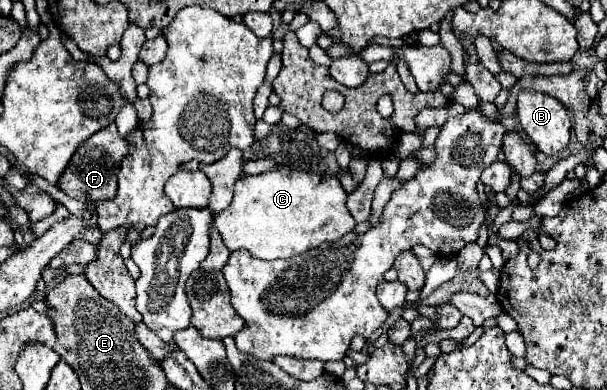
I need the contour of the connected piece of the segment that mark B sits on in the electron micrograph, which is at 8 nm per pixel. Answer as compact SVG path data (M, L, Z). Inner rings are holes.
M521 90L517 96L517 116L537 150L553 156L569 144L571 118L551 94Z

